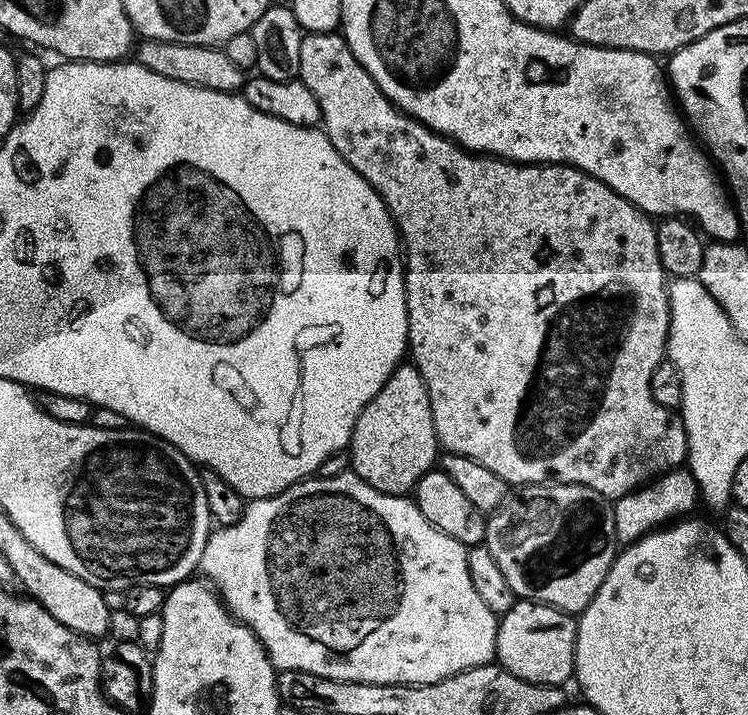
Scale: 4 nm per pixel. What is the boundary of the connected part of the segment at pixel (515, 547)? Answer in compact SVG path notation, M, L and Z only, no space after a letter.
M545 482L542 484L529 484L513 491L505 500L502 507L488 516L488 529L484 535L490 554L494 554L494 562L502 569L502 574L506 577L506 582L510 582L510 590L514 590L517 598L522 600L533 600L535 604L549 604L552 608L558 608L561 612L569 614L579 614L594 598L594 594L602 586L606 574L612 568L613 562L618 555L618 541L614 530L614 514L609 497L598 494L598 490L587 488L581 484L557 484L555 482Z

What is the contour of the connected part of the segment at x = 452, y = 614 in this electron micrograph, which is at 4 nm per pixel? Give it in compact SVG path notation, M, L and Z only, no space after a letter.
M349 470L338 474L334 478L309 478L301 480L300 483L290 486L286 491L279 492L277 496L272 496L269 500L253 500L247 505L242 514L242 518L238 522L234 522L234 526L226 526L225 528L217 527L215 531L209 535L206 542L206 550L202 550L202 558L198 569L199 575L203 577L207 583L216 589L224 605L228 607L228 611L236 617L240 623L248 627L252 633L262 642L262 646L267 650L268 657L272 659L272 667L277 670L306 670L310 674L318 674L326 678L334 678L335 680L353 680L354 682L382 682L383 684L429 684L430 682L438 682L445 680L448 676L458 674L462 670L470 670L474 666L482 666L483 664L491 664L496 660L496 625L498 618L492 613L486 602L482 602L482 598L474 590L474 585L470 579L470 566L466 564L468 557L468 548L458 543L454 538L450 538L450 534L442 534L442 530L438 530L430 522L426 522L426 518L422 518L422 514L418 510L418 506L409 499L408 496L387 496L378 490L374 490L374 486L370 486L366 482L362 482L362 478L358 478L356 473Z

